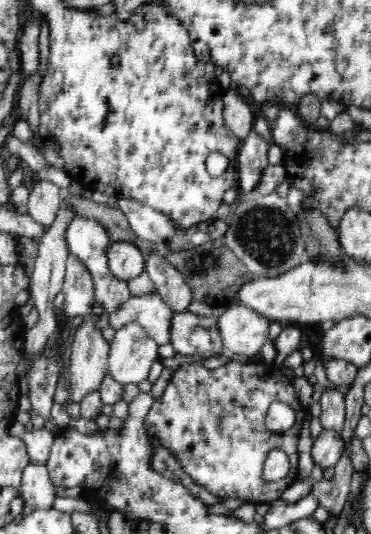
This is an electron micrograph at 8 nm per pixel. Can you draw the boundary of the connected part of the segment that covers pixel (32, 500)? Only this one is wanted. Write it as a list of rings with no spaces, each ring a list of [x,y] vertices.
[[[29,462],[24,467],[19,487],[28,510],[51,509],[57,496],[46,465]]]

